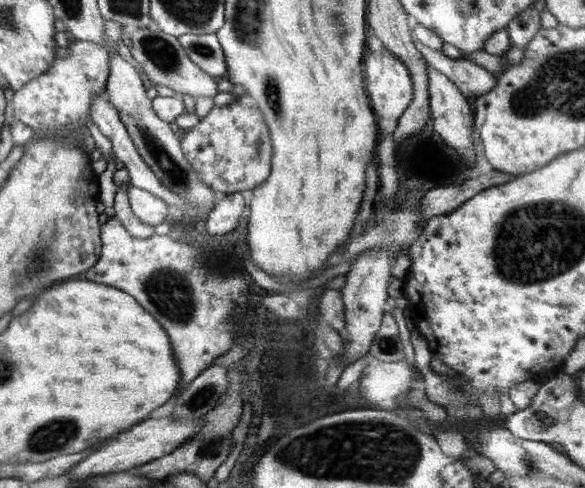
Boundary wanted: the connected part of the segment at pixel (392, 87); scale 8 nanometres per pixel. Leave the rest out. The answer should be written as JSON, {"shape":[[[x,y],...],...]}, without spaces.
{"shape":[[[383,49],[381,52],[366,51],[364,57],[364,89],[369,103],[377,118],[397,120],[413,100],[412,78],[406,64],[392,52]]]}

